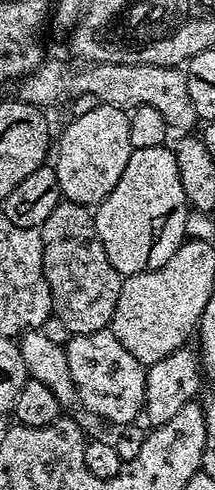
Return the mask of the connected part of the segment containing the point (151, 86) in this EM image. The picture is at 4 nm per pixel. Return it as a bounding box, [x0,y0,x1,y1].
[16,60,199,132]

